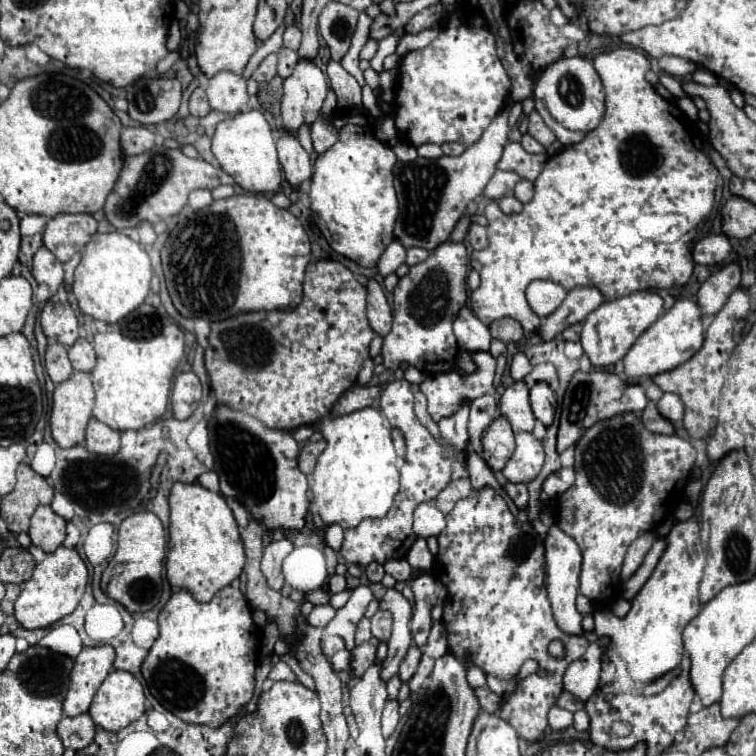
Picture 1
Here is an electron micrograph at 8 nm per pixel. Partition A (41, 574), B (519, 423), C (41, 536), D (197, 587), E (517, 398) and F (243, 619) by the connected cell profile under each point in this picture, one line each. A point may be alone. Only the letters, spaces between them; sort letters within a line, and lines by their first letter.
A
B E
C
D
F

